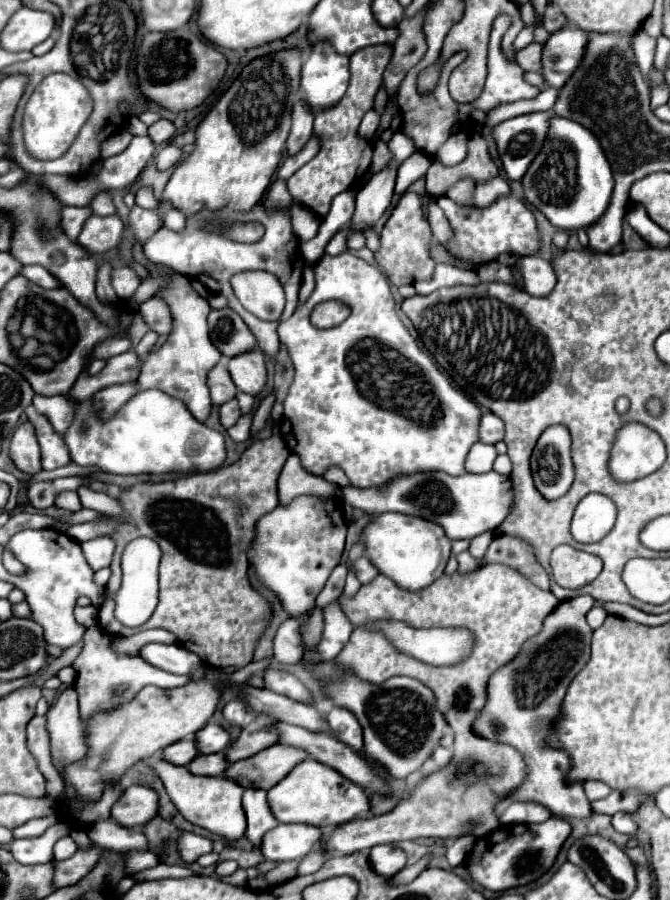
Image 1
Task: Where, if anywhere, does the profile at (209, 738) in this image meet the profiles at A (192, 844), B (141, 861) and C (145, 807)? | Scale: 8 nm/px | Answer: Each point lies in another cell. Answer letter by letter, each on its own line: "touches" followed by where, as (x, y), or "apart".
A: apart
B: apart
C: apart

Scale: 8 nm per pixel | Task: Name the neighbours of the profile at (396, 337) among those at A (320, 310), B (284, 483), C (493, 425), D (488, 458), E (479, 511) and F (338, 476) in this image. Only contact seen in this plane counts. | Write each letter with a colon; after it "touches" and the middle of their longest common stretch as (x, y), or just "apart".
A: touches (328, 300)
B: touches (304, 466)
C: touches (478, 425)
D: touches (467, 455)
E: touches (408, 473)
F: touches (341, 468)

